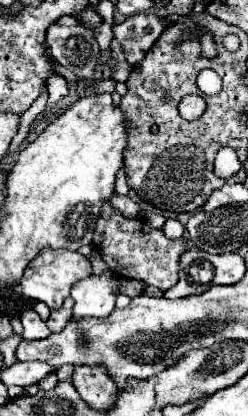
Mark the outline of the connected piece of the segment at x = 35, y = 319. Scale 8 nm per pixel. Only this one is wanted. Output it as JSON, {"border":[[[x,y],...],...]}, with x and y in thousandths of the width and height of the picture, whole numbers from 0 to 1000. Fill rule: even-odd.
{"border":[[[129,740],[97,745],[89,760],[81,760],[81,769],[89,769],[89,784],[97,784],[97,803],[89,803],[97,817],[169,817],[169,813],[185,813],[185,808],[210,803],[194,793],[185,774]]]}

